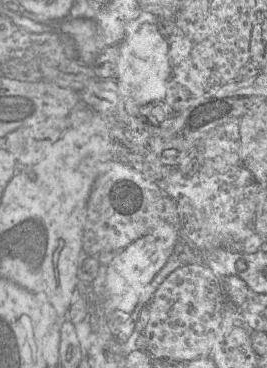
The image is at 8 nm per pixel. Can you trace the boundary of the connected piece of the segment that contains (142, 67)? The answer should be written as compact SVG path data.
M143 23L134 33L126 36L119 44L119 57L115 79L121 95L131 97L137 104L144 105L155 100L164 100L166 82L172 66L166 49L166 38L154 23Z

